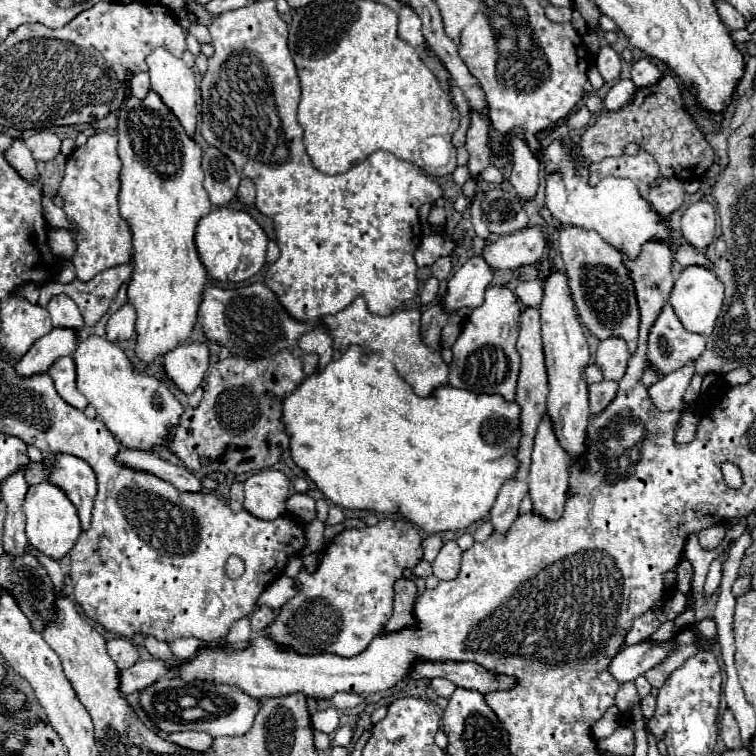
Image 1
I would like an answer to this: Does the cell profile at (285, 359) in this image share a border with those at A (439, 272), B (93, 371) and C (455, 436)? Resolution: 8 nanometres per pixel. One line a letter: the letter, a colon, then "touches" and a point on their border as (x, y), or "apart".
A: apart
B: touches (172, 425)
C: touches (282, 413)

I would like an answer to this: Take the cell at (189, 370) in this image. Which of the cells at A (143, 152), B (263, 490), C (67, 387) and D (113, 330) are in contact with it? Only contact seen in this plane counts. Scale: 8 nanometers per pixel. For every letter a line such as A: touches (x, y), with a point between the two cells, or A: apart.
A: touches (174, 348)
B: apart
C: apart
D: apart

